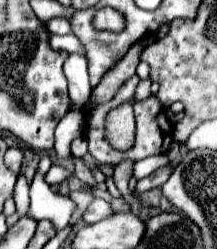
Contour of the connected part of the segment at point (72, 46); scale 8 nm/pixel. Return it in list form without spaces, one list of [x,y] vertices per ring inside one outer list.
[[[49,33],[49,43],[53,49],[63,49],[63,51],[69,51],[69,53],[79,53],[83,55],[83,49],[81,49],[81,43],[73,37],[73,33],[65,35],[65,37],[57,37],[57,35],[51,35]]]

